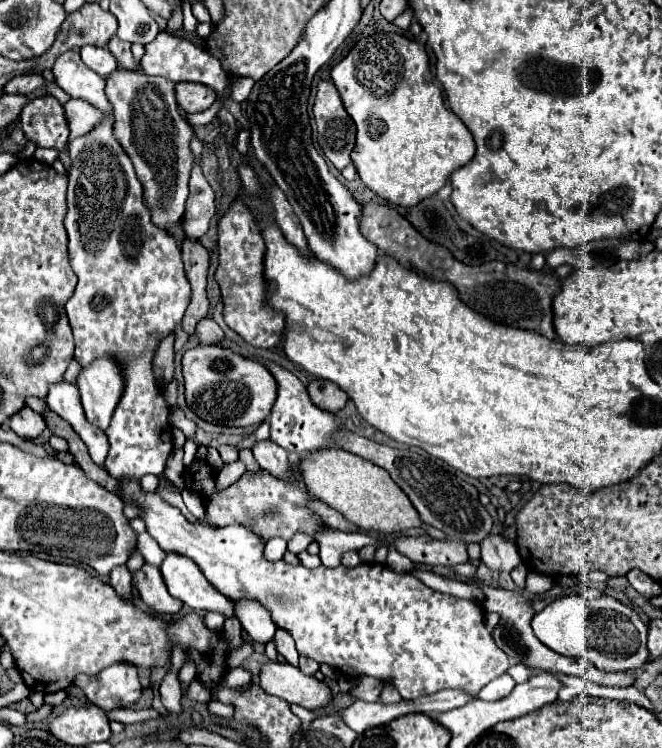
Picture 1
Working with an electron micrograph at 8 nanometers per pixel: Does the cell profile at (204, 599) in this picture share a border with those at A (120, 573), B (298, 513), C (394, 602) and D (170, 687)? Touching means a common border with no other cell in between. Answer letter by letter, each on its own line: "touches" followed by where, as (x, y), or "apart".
A: apart
B: apart
C: touches (202, 573)
D: apart

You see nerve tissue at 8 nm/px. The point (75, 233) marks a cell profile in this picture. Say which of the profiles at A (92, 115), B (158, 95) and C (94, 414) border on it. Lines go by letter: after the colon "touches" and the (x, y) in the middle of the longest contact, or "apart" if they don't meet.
A: touches (94, 106)
B: touches (130, 161)
C: touches (121, 377)

